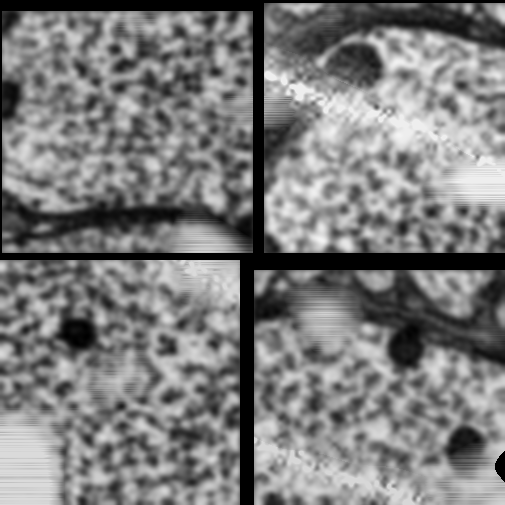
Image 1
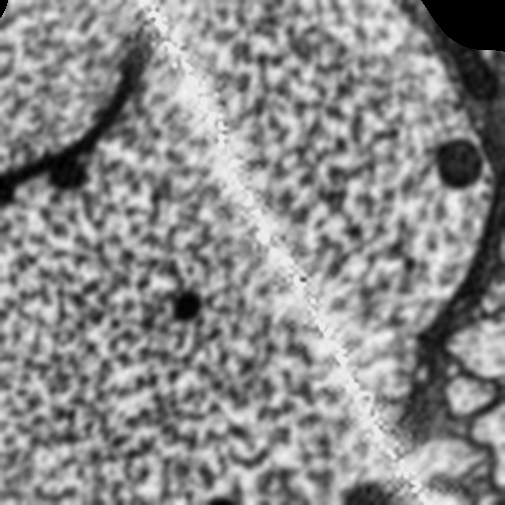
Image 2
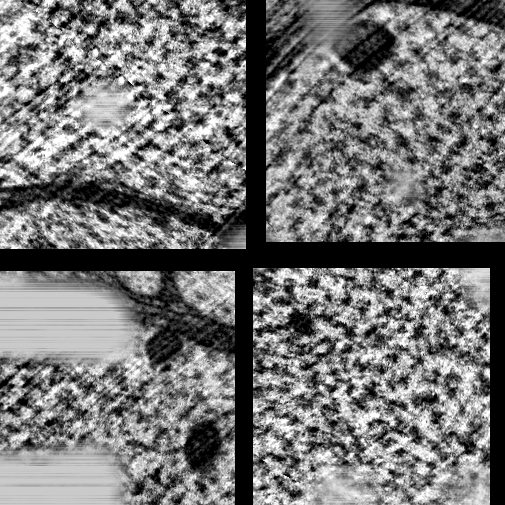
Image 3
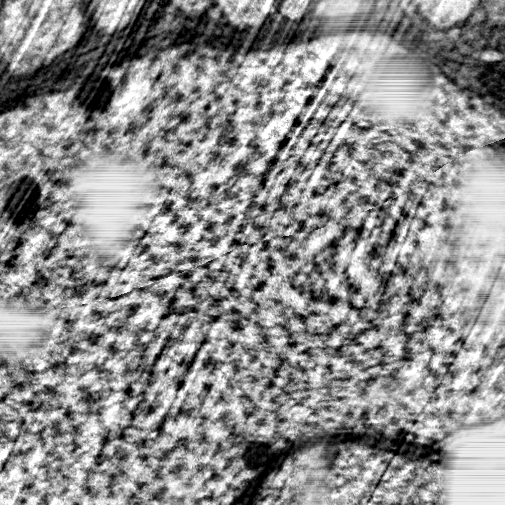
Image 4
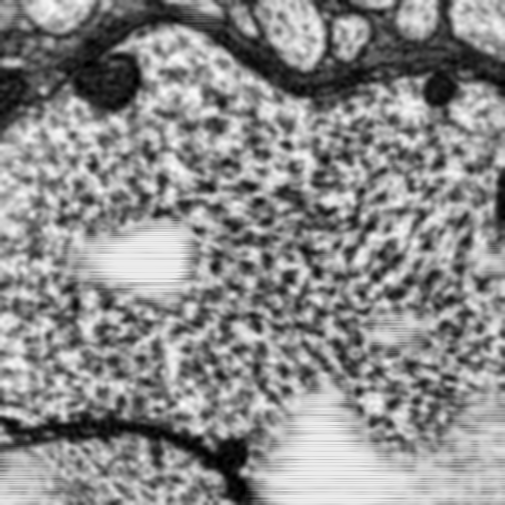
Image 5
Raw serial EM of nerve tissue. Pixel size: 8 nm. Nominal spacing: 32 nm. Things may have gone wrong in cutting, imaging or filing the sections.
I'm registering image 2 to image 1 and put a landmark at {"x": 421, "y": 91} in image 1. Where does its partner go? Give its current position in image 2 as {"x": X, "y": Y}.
{"x": 420, "y": 222}

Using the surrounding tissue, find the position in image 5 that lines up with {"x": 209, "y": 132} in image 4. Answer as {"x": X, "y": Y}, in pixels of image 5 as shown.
{"x": 345, "y": 159}

